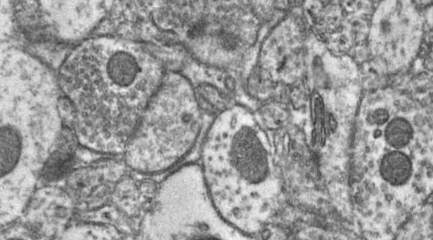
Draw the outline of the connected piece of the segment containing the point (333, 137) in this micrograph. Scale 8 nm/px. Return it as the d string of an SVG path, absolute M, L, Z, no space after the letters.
M312 30L306 31L305 46L306 103L303 109L290 108L291 121L302 129L306 144L316 158L335 213L341 220L353 223L350 196L351 146L354 121L364 92L360 83L360 65L348 53L332 51Z

